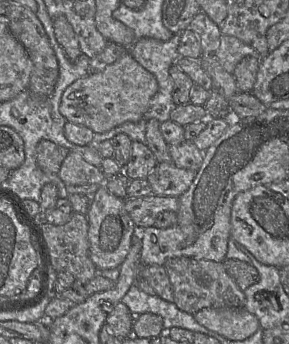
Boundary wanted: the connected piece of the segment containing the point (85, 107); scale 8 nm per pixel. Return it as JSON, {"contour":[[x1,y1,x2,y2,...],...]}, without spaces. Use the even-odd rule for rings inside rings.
{"contour":[[126,53,103,71,91,73,67,87,59,110,68,122,86,126,94,133,105,133,126,122,140,121,158,88,155,76]]}

